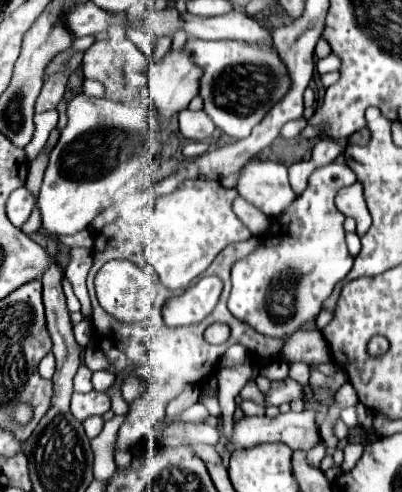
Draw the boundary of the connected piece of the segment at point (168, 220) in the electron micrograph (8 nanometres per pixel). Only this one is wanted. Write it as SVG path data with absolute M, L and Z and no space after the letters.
M187 179L181 183L179 191L155 201L155 237L151 237L151 243L145 247L145 261L157 271L163 287L171 291L185 289L211 265L219 251L251 237L251 231L231 209L235 197L235 189L223 189L217 181Z

